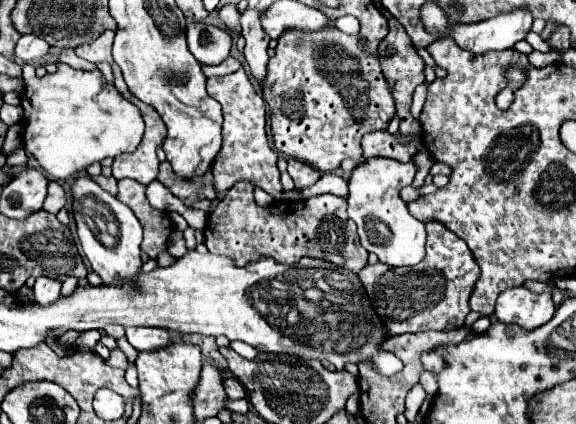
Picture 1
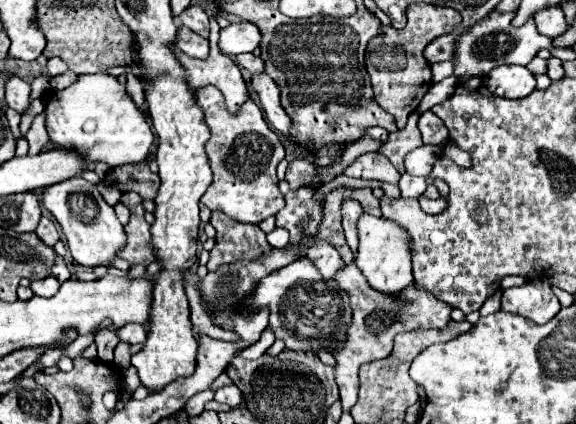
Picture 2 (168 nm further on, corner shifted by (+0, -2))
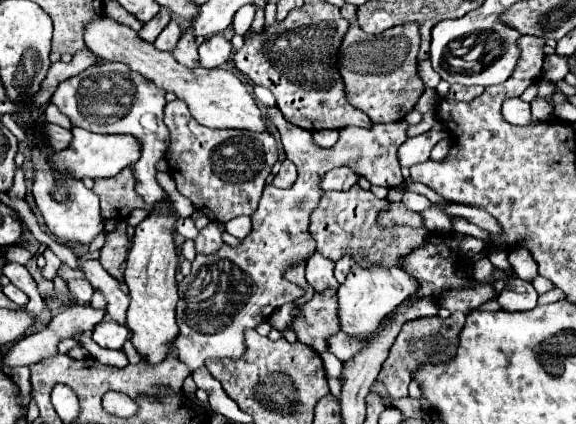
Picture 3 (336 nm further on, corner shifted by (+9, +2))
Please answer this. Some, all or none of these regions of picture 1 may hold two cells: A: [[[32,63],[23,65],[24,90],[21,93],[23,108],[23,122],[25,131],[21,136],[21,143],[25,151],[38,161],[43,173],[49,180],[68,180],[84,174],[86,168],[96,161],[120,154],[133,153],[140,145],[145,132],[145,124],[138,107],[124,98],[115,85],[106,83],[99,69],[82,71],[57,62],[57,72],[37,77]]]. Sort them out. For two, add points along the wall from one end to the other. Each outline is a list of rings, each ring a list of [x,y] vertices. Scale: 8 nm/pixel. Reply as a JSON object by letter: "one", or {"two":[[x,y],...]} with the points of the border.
{"A":"one"}

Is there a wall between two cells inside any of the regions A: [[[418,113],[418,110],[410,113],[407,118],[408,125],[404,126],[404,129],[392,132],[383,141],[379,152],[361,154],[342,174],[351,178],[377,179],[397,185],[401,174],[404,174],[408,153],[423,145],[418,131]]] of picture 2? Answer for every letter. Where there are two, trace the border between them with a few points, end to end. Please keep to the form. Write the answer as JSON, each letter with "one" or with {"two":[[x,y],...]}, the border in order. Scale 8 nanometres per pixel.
{"A":{"two":[[379,152],[390,162],[401,173]]}}

